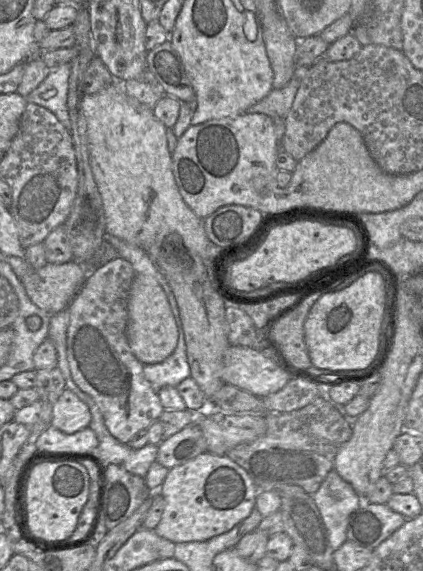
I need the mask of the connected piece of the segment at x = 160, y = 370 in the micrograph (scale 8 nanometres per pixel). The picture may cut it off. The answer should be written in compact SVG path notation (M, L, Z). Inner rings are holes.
M157 279L157 281L160 281L168 292L166 295L173 312L179 334L177 346L169 357L160 363L144 365L144 377L150 382L155 390L159 391L165 386L176 387L181 381L190 377L191 374L187 358L184 330L176 298L166 279Z

